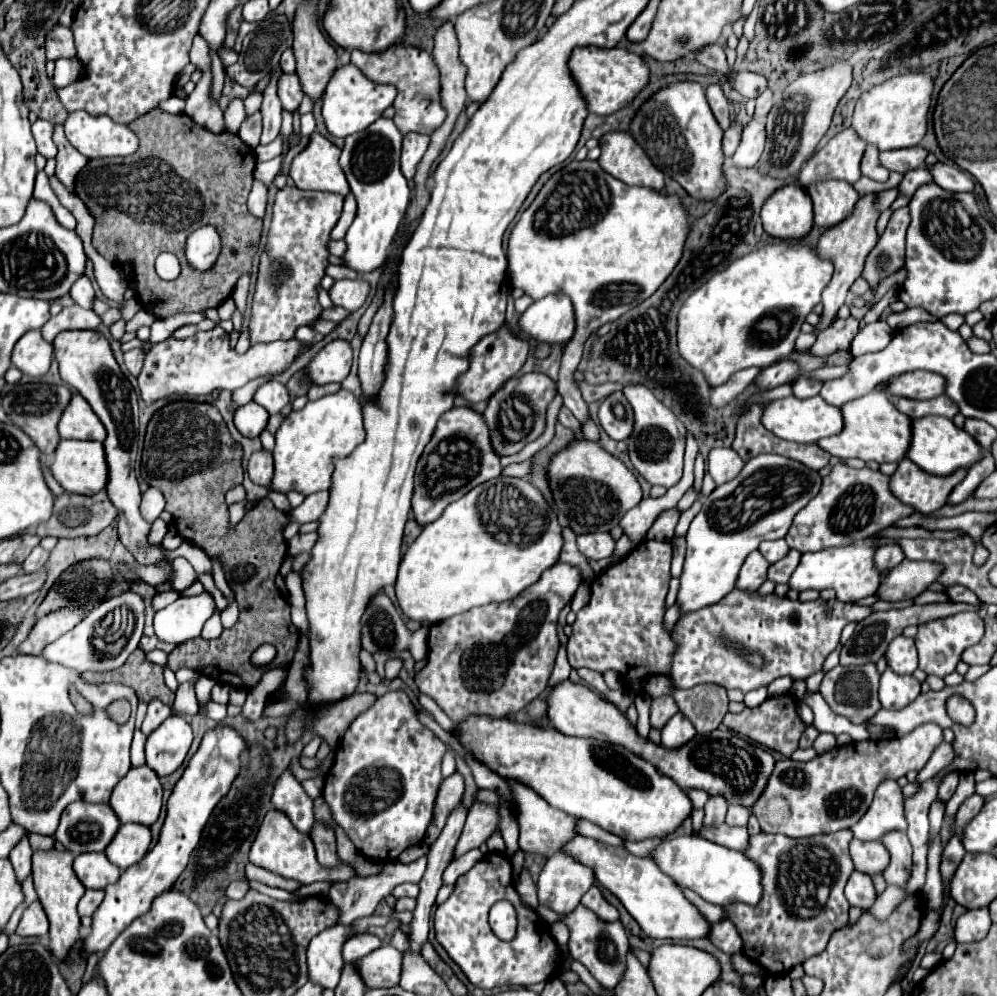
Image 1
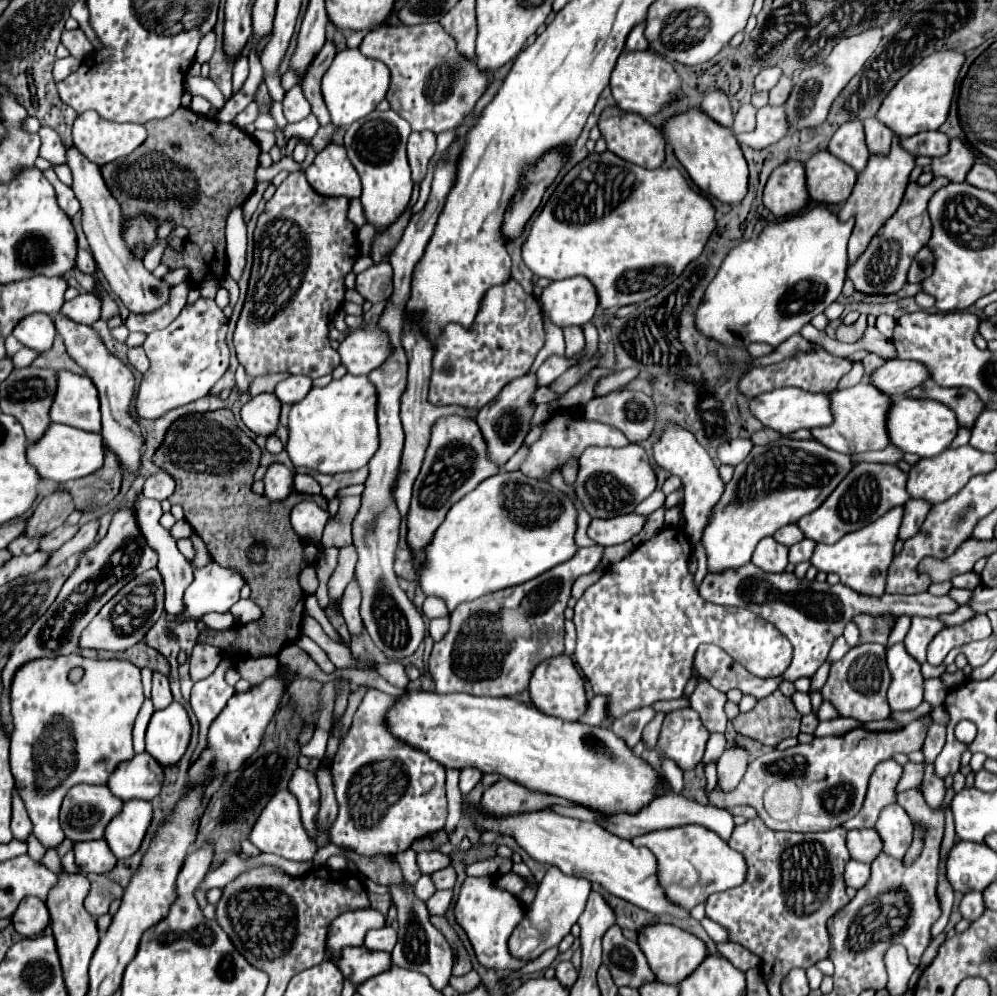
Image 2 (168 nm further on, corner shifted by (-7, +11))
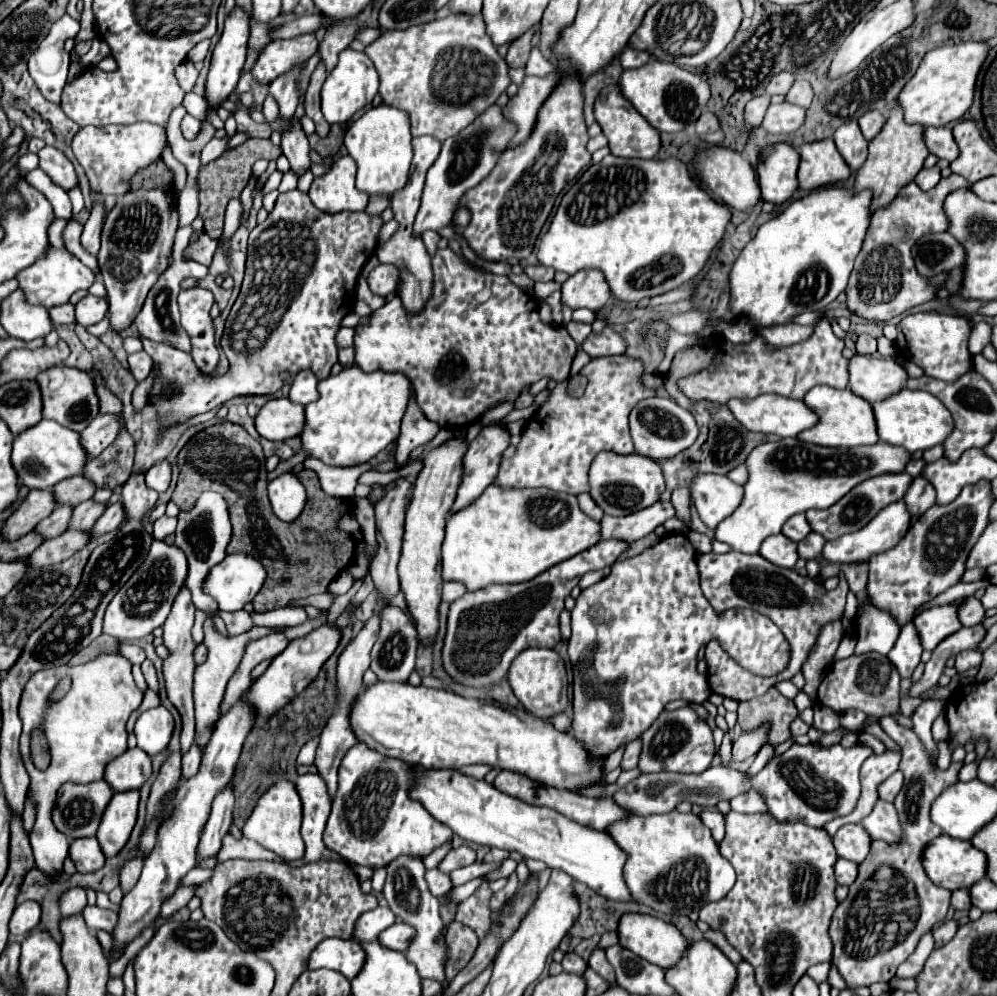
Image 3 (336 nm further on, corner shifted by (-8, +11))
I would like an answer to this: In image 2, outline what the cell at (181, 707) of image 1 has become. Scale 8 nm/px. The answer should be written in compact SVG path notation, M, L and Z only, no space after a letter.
M197 643L193 653L191 653L191 679L193 681L201 681L205 677L209 677L217 665L221 661L221 651L213 645L207 645L207 643Z

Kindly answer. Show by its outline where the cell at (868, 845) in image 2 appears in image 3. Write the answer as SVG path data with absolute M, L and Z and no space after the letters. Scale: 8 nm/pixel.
M846 825L834 835L834 847L836 853L842 859L862 863L870 851L870 835L862 825Z

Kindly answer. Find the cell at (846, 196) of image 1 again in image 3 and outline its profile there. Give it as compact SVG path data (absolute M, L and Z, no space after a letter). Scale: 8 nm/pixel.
M832 139L806 143L800 147L800 169L798 183L802 191L814 191L846 181L852 175L850 167L838 155Z

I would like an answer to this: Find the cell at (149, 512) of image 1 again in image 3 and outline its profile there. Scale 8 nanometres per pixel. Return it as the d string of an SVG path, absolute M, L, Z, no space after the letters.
M160 461L150 471L146 471L146 485L158 493L164 493L170 487L170 477L172 471L168 461Z

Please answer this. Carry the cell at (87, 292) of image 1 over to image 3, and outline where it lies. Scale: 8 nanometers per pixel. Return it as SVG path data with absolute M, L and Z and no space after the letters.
M92 207L90 219L86 221L84 231L82 231L82 237L80 237L82 247L88 253L92 253L92 255L98 255L98 251L100 251L100 231L102 231L102 223L104 223L102 207Z

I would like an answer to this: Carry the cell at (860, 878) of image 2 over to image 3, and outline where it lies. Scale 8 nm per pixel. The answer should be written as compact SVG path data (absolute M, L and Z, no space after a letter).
M838 859L836 863L836 881L840 885L852 885L858 877L858 865L850 863L846 859Z

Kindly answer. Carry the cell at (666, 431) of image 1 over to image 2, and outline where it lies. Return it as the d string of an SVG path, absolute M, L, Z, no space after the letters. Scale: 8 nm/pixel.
M669 423L663 431L663 437L655 443L653 447L653 457L655 461L677 475L683 481L683 491L685 491L685 503L683 503L683 515L687 519L685 523L685 533L691 537L693 543L701 541L701 535L705 531L705 523L709 523L709 515L713 513L713 507L719 503L725 483L719 477L719 471L713 463L713 459L707 455L707 451L697 443L697 439L683 427L677 427Z

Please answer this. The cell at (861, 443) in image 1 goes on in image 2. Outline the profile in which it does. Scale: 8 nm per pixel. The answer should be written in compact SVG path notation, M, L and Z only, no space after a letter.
M861 381L849 389L837 389L829 395L833 423L829 427L811 429L815 441L823 443L825 447L839 451L839 453L863 453L863 451L879 451L889 445L887 435L887 411L889 411L889 397L877 391L871 383Z

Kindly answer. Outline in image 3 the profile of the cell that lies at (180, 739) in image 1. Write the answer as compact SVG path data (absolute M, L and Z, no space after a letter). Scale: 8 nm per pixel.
M164 705L144 711L134 727L138 747L144 749L148 755L162 753L172 739L172 731L174 731L174 717Z

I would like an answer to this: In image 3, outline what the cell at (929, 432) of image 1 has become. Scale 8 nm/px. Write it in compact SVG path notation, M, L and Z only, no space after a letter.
M902 389L898 395L878 401L872 407L876 415L876 427L878 427L880 441L904 447L908 453L926 451L934 445L942 445L954 429L954 419L950 411L944 407L942 401L938 401L934 395L926 391Z

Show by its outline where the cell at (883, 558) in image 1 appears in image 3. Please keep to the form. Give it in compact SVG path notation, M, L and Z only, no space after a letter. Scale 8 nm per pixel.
M916 477L904 495L904 503L912 517L920 517L936 503L936 491L930 487L930 483L926 483L926 479Z

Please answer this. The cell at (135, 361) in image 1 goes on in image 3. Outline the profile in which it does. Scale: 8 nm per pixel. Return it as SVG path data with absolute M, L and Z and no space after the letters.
M138 351L138 353L128 355L128 367L130 367L136 381L142 381L150 373L152 365L154 365L154 361L146 351Z

